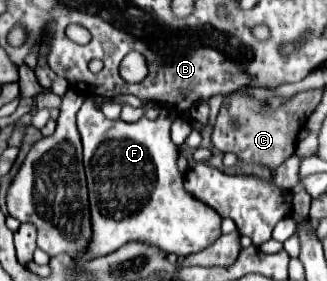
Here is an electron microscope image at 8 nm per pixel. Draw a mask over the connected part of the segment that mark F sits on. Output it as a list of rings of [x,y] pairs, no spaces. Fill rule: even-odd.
[[[91,97],[85,99],[83,107],[79,109],[76,115],[76,123],[79,135],[81,135],[81,141],[83,141],[83,159],[85,159],[85,175],[87,175],[87,183],[89,183],[89,203],[91,203],[91,221],[93,221],[93,239],[91,239],[91,243],[89,243],[87,257],[107,255],[107,253],[119,249],[121,245],[125,245],[125,243],[129,243],[129,241],[153,243],[153,245],[165,249],[167,253],[175,253],[175,255],[179,255],[179,257],[187,257],[187,255],[191,255],[191,253],[197,253],[197,251],[201,251],[201,249],[205,249],[207,245],[211,245],[211,243],[221,235],[221,229],[219,229],[221,217],[219,217],[211,207],[207,207],[207,205],[203,205],[201,201],[197,201],[195,197],[191,197],[191,193],[187,193],[185,187],[183,187],[185,177],[183,177],[183,173],[181,173],[179,167],[177,167],[179,151],[177,151],[177,145],[171,141],[171,135],[169,135],[169,127],[171,127],[171,123],[173,123],[173,119],[175,119],[175,115],[173,115],[171,111],[163,109],[163,111],[159,113],[159,117],[153,119],[153,121],[151,121],[151,119],[145,119],[145,117],[139,119],[139,121],[135,121],[135,123],[125,123],[125,121],[119,121],[119,119],[117,119],[117,121],[111,121],[111,119],[107,119],[107,117],[99,111],[99,107],[95,105],[95,99],[91,99]]]

